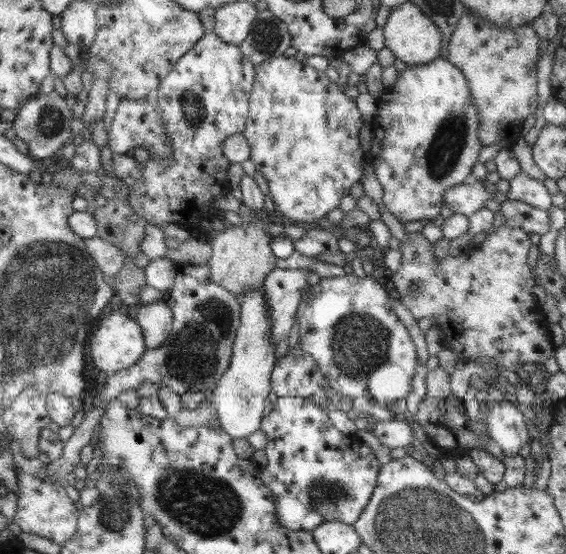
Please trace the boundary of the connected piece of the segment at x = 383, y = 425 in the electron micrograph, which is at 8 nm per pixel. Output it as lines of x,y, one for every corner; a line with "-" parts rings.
410,419
385,422
377,420
377,425
373,427
372,433
389,450
411,449
411,443
416,439
412,424

